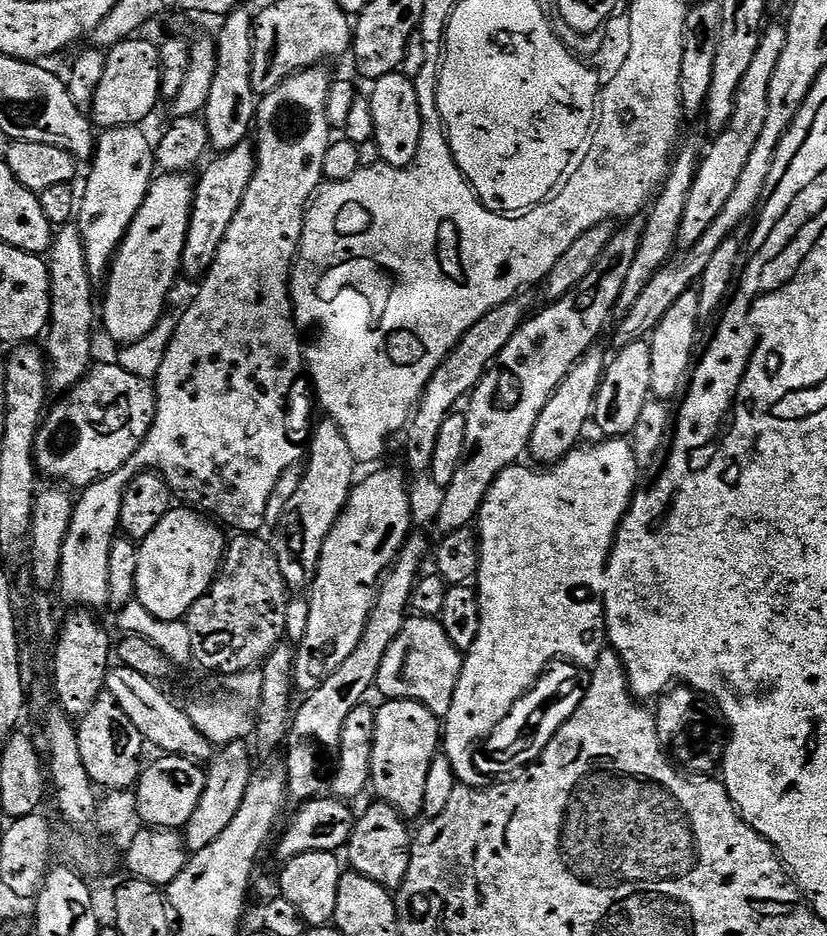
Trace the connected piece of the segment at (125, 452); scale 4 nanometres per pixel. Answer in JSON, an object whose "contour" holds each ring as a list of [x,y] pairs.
{"contour":[[[115,362],[97,363],[88,373],[59,397],[56,405],[47,409],[36,435],[36,467],[49,476],[49,481],[61,485],[73,484],[76,490],[83,490],[97,480],[114,474],[123,464],[128,464],[138,446],[146,438],[152,420],[156,417],[156,390],[141,376],[130,374]]]}

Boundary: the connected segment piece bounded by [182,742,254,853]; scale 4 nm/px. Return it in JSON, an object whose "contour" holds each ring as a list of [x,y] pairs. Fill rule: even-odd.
{"contour":[[[244,742],[228,744],[213,755],[210,761],[212,769],[209,767],[206,772],[206,790],[202,790],[202,802],[194,809],[194,814],[190,814],[190,822],[182,829],[189,853],[210,846],[210,842],[214,842],[214,838],[218,838],[218,834],[230,826],[234,814],[238,814],[238,806],[242,806],[242,798],[246,798],[246,790],[254,775],[254,756],[252,752],[248,753],[246,745]]]}

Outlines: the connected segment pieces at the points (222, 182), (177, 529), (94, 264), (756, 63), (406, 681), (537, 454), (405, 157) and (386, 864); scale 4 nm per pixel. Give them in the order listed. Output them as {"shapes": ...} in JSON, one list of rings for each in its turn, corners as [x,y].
{"shapes":[[[[248,142],[234,146],[229,152],[221,152],[214,159],[217,160],[209,159],[203,165],[204,173],[201,174],[200,180],[198,176],[194,184],[196,197],[192,200],[188,237],[180,259],[180,267],[185,277],[187,275],[203,277],[212,267],[214,258],[218,254],[218,246],[222,246],[226,230],[230,230],[230,222],[234,222],[234,214],[238,214],[238,206],[242,206],[242,198],[250,186],[256,169],[256,149]]],[[[176,506],[145,540],[139,541],[135,599],[154,618],[183,621],[194,602],[208,593],[224,562],[226,536],[219,530],[207,515],[188,506]]],[[[140,126],[105,128],[94,144],[88,185],[84,192],[82,188],[82,199],[78,204],[78,227],[86,250],[88,273],[96,282],[107,277],[116,251],[130,230],[130,222],[134,222],[158,172],[154,144],[148,141],[144,130]]],[[[769,23],[765,27],[758,46],[758,54],[750,61],[750,66],[738,85],[738,94],[734,98],[734,114],[723,130],[711,137],[712,145],[703,149],[700,165],[694,178],[694,186],[690,186],[690,198],[686,198],[686,210],[682,213],[682,226],[678,226],[676,247],[681,253],[689,252],[696,243],[710,230],[714,218],[722,214],[730,194],[734,194],[734,186],[738,186],[738,177],[750,159],[750,154],[762,135],[762,126],[766,122],[766,114],[770,107],[770,78],[774,78],[774,70],[778,66],[778,58],[782,58],[782,50],[786,50],[788,30],[783,23]]],[[[419,614],[409,615],[404,621],[398,638],[386,650],[382,666],[376,671],[375,691],[389,700],[413,700],[436,717],[447,717],[454,702],[454,690],[458,686],[460,671],[464,665],[464,656],[454,642],[447,637],[439,619]]],[[[593,346],[581,360],[566,374],[566,378],[556,387],[556,391],[542,406],[542,414],[538,414],[538,422],[534,422],[534,434],[530,434],[527,455],[533,456],[540,466],[557,464],[566,454],[581,443],[580,435],[584,432],[584,423],[591,421],[596,406],[596,391],[604,381],[606,359],[599,352],[599,347]]],[[[391,72],[371,85],[370,99],[372,102],[372,113],[374,114],[374,145],[380,151],[379,159],[383,163],[395,168],[406,168],[414,162],[418,154],[418,146],[422,138],[422,126],[425,120],[422,118],[420,99],[416,93],[416,84],[413,77],[404,75],[403,72]]],[[[375,802],[364,813],[359,813],[356,824],[352,828],[352,836],[348,839],[346,853],[351,871],[362,874],[389,890],[399,889],[406,878],[408,867],[412,861],[413,833],[408,833],[405,817],[395,808],[383,802]]]]}

